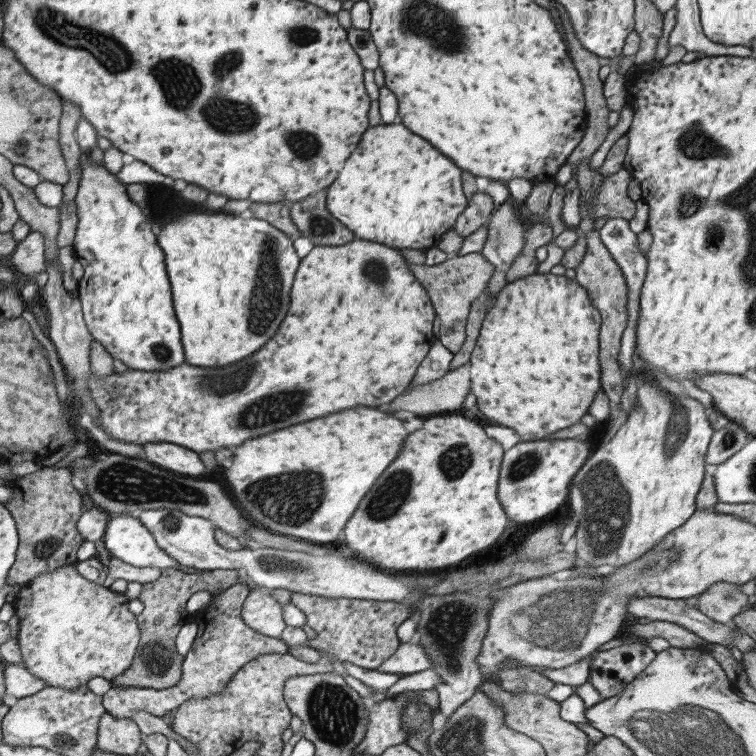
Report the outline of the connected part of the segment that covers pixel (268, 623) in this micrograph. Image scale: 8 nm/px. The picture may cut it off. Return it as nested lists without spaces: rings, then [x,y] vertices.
[[[264,590],[249,591],[241,615],[243,621],[256,632],[280,639],[286,623],[282,618],[283,605]]]

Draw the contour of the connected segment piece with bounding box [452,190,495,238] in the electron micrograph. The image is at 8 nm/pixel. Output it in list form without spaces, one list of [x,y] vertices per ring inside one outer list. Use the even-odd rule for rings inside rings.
[[[478,190],[466,210],[459,216],[452,230],[456,230],[460,236],[466,238],[469,234],[476,232],[482,225],[487,224],[495,211],[494,202],[484,191]]]

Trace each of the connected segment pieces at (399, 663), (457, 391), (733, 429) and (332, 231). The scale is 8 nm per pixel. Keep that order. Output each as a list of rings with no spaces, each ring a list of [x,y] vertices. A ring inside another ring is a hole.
[[[399,643],[396,652],[384,660],[377,668],[378,672],[399,674],[405,676],[421,670],[432,668],[432,663],[426,656],[425,650],[418,643]]]
[[[466,363],[442,378],[415,386],[413,382],[395,400],[388,404],[389,413],[406,416],[425,416],[451,413],[463,407],[465,396],[471,390],[470,363]]]
[[[729,421],[724,428],[716,430],[714,436],[712,436],[705,454],[706,465],[712,468],[716,464],[722,464],[725,460],[728,460],[728,457],[736,454],[745,444],[748,444],[753,437],[738,423]]]
[[[326,190],[314,194],[314,200],[302,200],[290,204],[292,222],[301,236],[310,238],[315,246],[343,245],[354,240],[355,234],[340,220],[336,220],[326,208]]]

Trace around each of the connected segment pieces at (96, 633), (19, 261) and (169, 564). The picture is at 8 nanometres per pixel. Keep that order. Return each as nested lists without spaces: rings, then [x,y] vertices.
[[[76,563],[48,571],[20,586],[12,601],[15,610],[15,638],[23,660],[22,666],[47,686],[59,686],[75,690],[86,685],[89,680],[102,676],[112,681],[130,668],[136,649],[141,641],[137,616],[128,609],[130,599],[104,585],[99,585],[82,577]]]
[[[31,231],[24,241],[20,241],[10,258],[11,264],[30,278],[46,271],[45,240],[41,232]]]
[[[124,513],[117,518],[107,522],[105,533],[103,534],[103,542],[110,556],[119,558],[126,564],[132,566],[145,567],[153,566],[162,570],[163,568],[175,568],[177,560],[170,558],[158,545],[156,538],[142,524],[142,521],[134,514]]]

